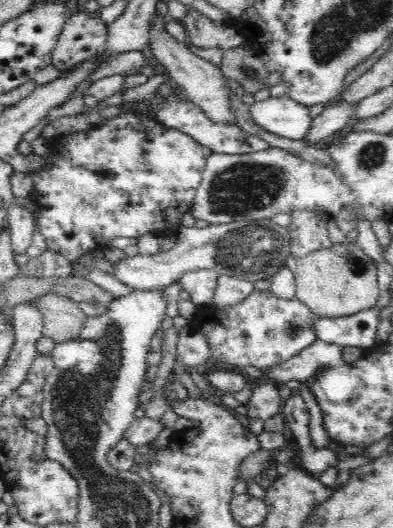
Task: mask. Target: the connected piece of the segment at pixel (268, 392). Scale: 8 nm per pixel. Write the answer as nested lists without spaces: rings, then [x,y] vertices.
[[[265,381],[252,390],[252,396],[246,404],[246,417],[268,421],[281,411],[283,401],[280,393],[272,381]]]

